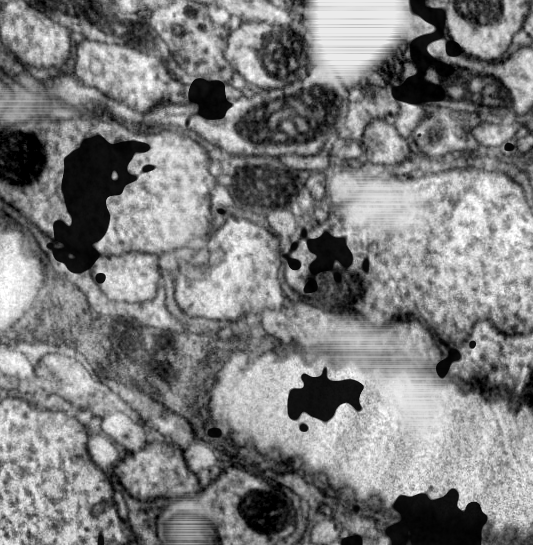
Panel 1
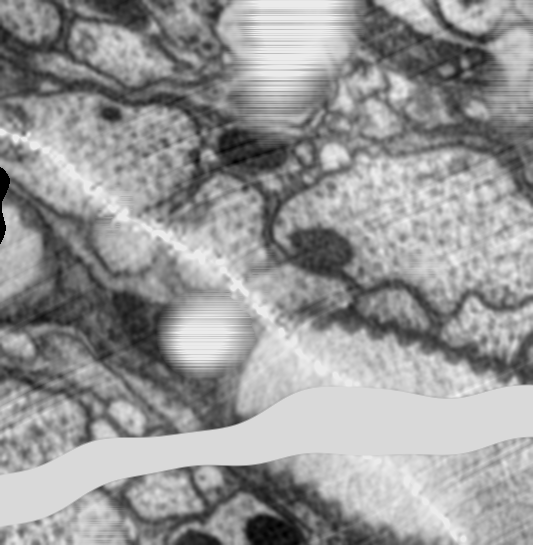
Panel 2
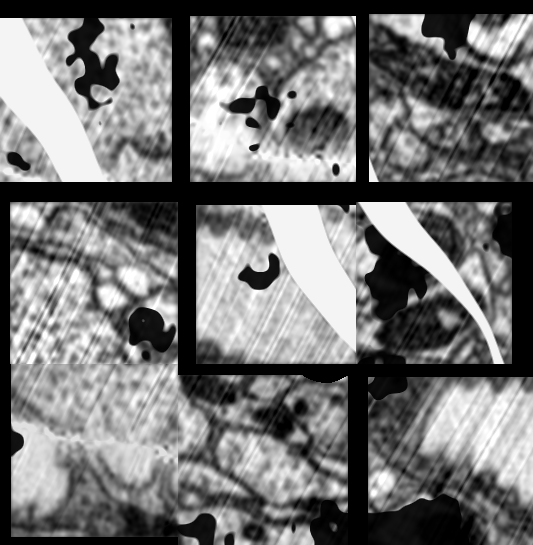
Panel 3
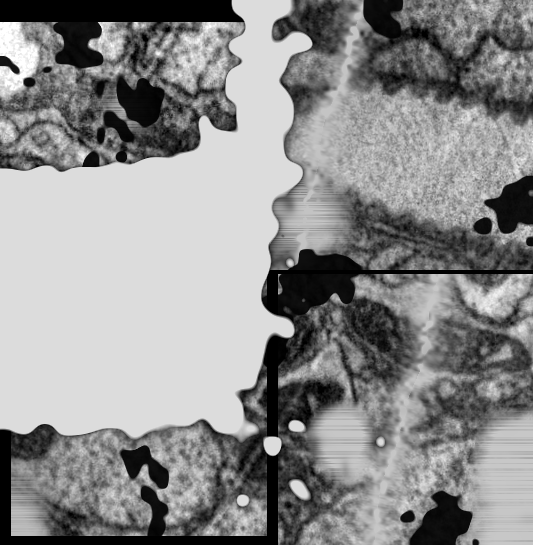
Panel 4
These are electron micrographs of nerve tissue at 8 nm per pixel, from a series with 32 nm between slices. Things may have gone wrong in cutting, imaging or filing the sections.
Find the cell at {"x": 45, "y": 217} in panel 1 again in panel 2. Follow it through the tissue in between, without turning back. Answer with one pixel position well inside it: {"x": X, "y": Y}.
{"x": 73, "y": 152}

